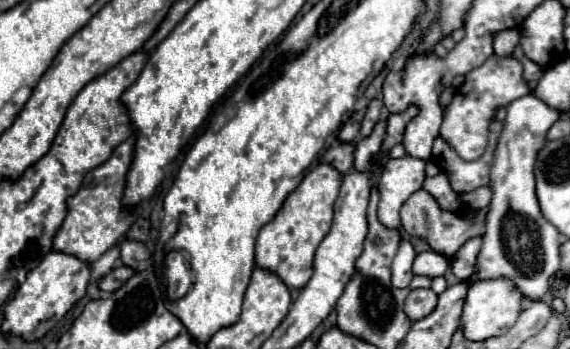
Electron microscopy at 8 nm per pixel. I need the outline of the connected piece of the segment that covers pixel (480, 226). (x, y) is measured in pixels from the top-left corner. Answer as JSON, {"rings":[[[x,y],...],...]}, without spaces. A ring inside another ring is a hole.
{"rings":[[[416,191],[404,205],[400,211],[402,217],[402,229],[408,235],[416,235],[416,237],[424,237],[428,241],[428,245],[446,255],[446,257],[454,257],[456,251],[462,247],[462,243],[466,243],[472,237],[484,237],[484,225],[486,225],[486,215],[488,215],[488,207],[480,209],[478,215],[474,219],[464,219],[460,215],[450,215],[450,211],[438,211],[438,203],[434,203],[434,197],[430,193]]]}

